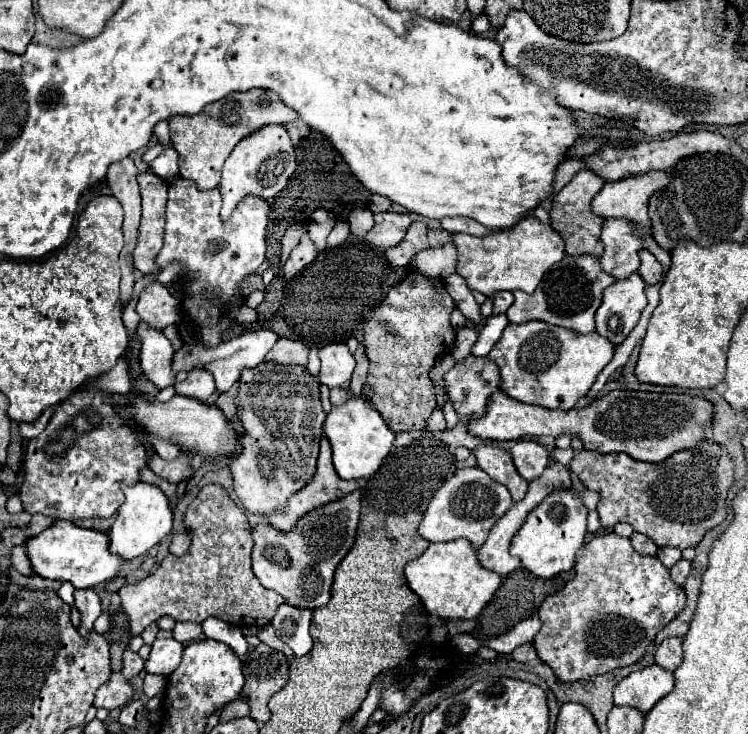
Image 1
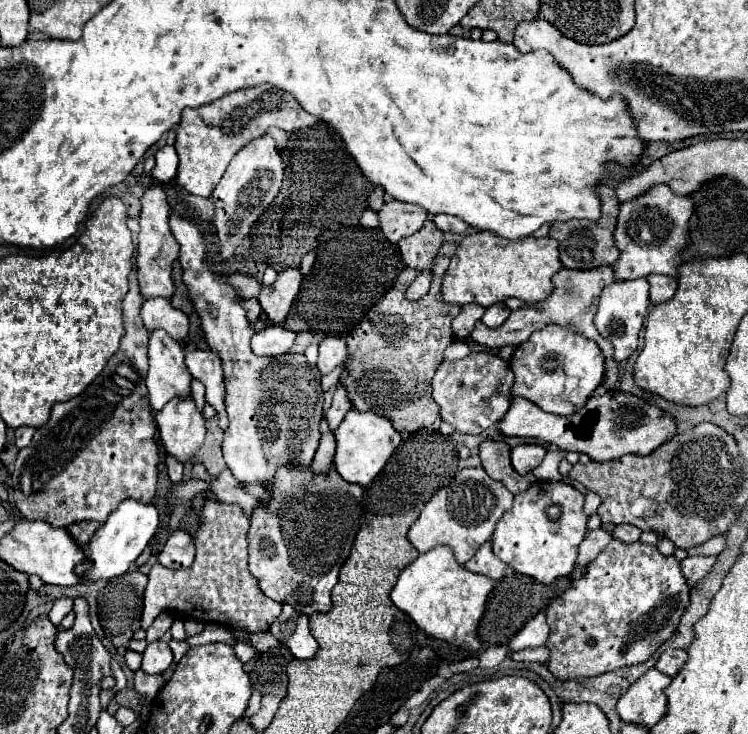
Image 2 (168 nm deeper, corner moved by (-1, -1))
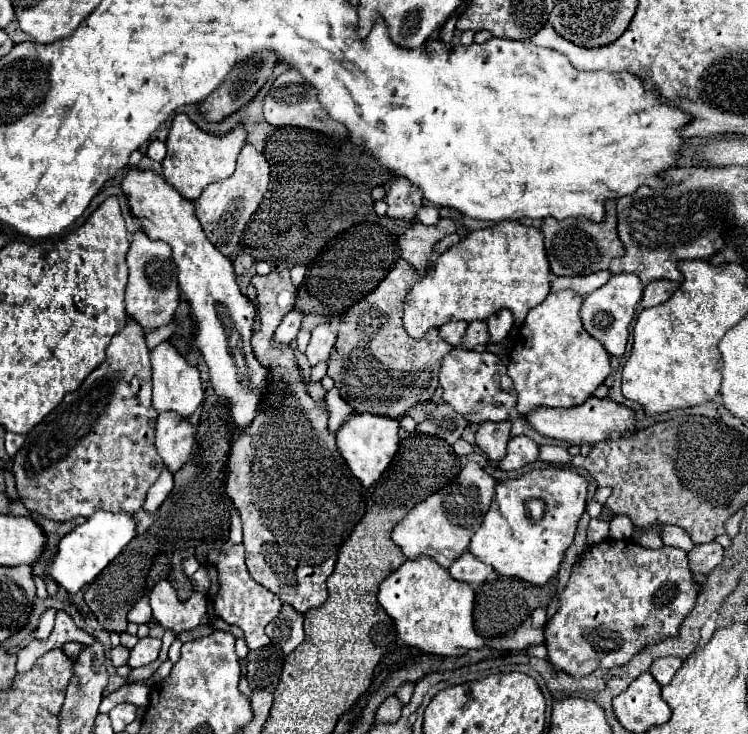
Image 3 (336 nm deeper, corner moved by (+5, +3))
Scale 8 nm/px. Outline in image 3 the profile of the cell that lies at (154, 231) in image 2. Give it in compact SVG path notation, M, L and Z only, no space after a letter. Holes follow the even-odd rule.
M142 229L134 233L134 241L128 251L128 283L126 283L126 313L130 319L138 321L138 325L144 329L144 333L150 333L162 325L168 325L174 317L174 311L178 307L180 289L178 289L178 277L176 277L176 265L172 259L172 249L166 243L152 241L144 235Z

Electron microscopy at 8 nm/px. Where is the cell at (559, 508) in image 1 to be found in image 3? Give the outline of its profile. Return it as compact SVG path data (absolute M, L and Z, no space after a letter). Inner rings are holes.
M562 467L532 469L518 479L498 481L492 505L490 505L480 529L472 535L468 549L476 559L494 567L494 571L504 577L518 577L518 579L524 579L534 585L544 585L550 577L554 577L558 573L558 567L564 559L564 551L572 545L572 539L574 539L574 533L578 527L578 519L586 507L586 493L588 493L588 481L584 479L584 475L580 475L576 469L562 469ZM532 499L542 499L546 505L544 517L536 523L530 519L530 513L526 509L528 501L532 501Z

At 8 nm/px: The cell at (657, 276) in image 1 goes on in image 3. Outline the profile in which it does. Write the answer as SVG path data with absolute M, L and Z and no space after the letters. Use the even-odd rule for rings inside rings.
M652 281L644 287L644 297L642 297L642 307L654 307L654 305L660 305L662 301L670 299L672 293L678 289L678 283L672 283L672 281Z

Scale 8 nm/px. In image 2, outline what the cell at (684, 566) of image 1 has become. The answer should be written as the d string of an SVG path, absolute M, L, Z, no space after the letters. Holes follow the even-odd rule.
M686 557L684 561L680 561L682 573L688 581L688 585L694 585L696 581L700 581L712 567L716 557Z

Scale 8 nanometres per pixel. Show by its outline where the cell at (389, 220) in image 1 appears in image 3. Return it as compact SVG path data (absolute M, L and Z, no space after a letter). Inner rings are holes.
M398 177L392 183L386 201L388 201L388 217L414 221L414 209L422 205L422 191L408 179Z

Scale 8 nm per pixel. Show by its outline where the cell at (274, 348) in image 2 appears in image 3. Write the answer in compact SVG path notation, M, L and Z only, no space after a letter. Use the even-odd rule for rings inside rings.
M292 309L292 311L282 319L282 323L280 323L280 325L278 325L278 329L276 329L276 335L274 335L276 343L290 345L290 343L296 339L296 333L298 333L298 329L300 329L302 317L304 317L304 313L302 313L302 311Z

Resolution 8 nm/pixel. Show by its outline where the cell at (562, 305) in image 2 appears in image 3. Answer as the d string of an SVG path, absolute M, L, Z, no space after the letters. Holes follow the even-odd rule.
M474 321L468 325L466 329L466 335L462 337L460 341L460 347L462 349L474 349L476 345L482 345L482 343L488 343L488 333L486 333L486 323L484 321Z

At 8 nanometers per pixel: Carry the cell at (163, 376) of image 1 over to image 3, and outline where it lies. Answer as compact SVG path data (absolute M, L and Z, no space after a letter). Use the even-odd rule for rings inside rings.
M164 341L162 345L158 345L150 353L150 361L152 361L152 385L154 385L154 395L152 395L154 409L158 413L162 413L162 411L174 411L182 419L188 419L198 409L198 405L202 403L202 399L204 399L200 371L196 367L188 365L186 359L168 341Z

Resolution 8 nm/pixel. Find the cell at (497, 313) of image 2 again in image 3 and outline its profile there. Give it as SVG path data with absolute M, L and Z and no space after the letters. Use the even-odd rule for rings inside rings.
M498 311L494 317L486 319L490 339L488 343L500 343L512 329L512 313L510 311Z

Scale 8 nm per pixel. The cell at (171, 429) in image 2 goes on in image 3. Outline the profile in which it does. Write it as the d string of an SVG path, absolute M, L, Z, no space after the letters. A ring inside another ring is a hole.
M160 413L156 421L156 449L170 473L188 463L194 449L194 427L176 413Z

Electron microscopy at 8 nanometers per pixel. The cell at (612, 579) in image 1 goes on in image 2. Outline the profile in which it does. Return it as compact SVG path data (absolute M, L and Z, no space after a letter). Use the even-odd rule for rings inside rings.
M612 539L586 567L586 573L546 607L546 619L550 625L546 641L546 647L550 649L548 669L556 679L568 681L578 677L596 677L620 667L648 661L650 655L676 631L680 617L688 607L688 593L690 587L684 581L680 561L674 555L666 557L658 553L654 545L642 541L624 543L620 539Z

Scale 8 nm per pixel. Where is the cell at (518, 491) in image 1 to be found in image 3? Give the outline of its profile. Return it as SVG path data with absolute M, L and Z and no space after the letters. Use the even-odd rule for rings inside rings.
M484 421L478 431L476 431L476 443L478 447L490 457L494 465L504 457L506 445L510 441L510 421L494 423L494 421Z

